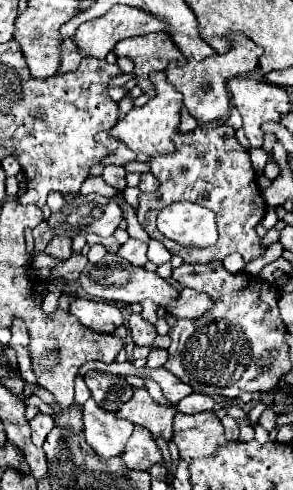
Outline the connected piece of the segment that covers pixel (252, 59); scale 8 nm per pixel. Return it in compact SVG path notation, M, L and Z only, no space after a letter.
M234 35L232 39L234 39L234 47L226 55L216 53L204 61L190 59L186 61L184 67L178 67L176 63L168 63L168 67L164 69L166 79L184 95L184 105L198 123L214 123L226 119L230 115L230 99L228 99L226 83L232 77L240 77L258 67L262 47L258 47L252 39L244 35Z

